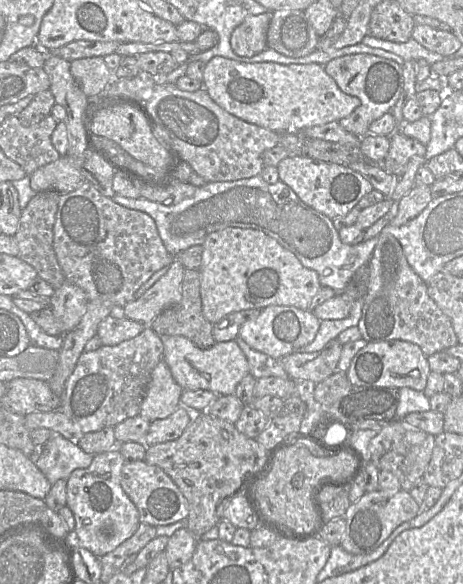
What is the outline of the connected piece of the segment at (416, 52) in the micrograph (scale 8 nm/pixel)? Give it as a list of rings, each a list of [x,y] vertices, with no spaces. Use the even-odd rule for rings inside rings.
[[[367,34],[363,38],[362,43],[372,48],[380,48],[395,53],[402,57],[405,61],[417,61],[419,59],[425,59],[428,63],[432,65],[436,62],[446,59],[442,55],[436,52],[432,52],[423,47],[416,40],[414,40],[413,37],[405,43],[395,43],[377,39]]]

